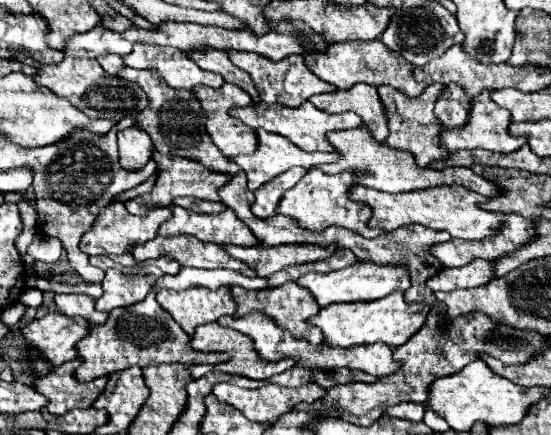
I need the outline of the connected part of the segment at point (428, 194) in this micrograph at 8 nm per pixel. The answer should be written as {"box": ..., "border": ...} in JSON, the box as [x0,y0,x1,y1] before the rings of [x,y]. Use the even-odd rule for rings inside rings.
{"box":[349,185,501,241],"border":[[[353,185],[353,189],[349,189],[349,197],[353,201],[359,201],[371,207],[371,219],[367,223],[371,229],[393,231],[401,225],[419,223],[429,229],[447,231],[451,237],[457,237],[457,239],[479,241],[483,237],[497,233],[501,225],[501,217],[497,213],[483,209],[483,203],[487,199],[479,193],[471,193],[469,189],[463,189],[463,185],[441,185],[439,189],[417,189],[415,193],[383,193],[363,185]]]}

